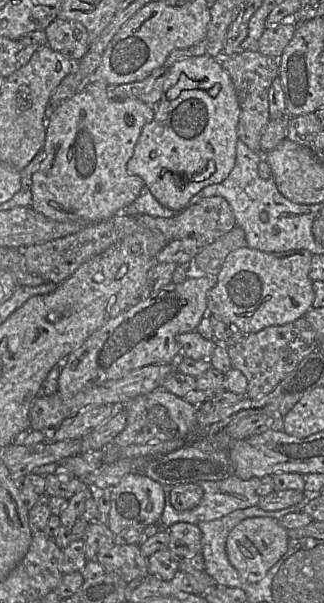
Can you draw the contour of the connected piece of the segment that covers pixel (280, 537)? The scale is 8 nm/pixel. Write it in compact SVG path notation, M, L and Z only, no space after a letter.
M251 517L244 519L229 533L226 553L231 565L248 582L258 582L288 550L288 530L278 520L271 517Z

